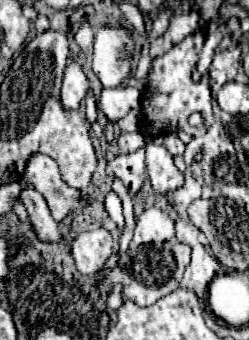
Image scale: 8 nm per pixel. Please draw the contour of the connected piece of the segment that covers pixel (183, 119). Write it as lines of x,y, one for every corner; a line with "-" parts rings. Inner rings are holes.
193,32
189,34
183,42
175,44
169,52
157,56
153,62
151,62
151,70
149,70
149,88
145,90
145,96
143,96
143,104
141,104
141,110
143,110
143,122
141,122
141,128
147,136
161,136
161,134
167,134
167,132
187,132
189,136
199,136
203,130
209,130
209,126
213,124
213,96
211,96
211,86
209,86
209,74
203,74
203,78
199,82
193,82
193,72
197,70
197,62
199,62
199,54
201,54
201,48
203,48
203,42
205,42
205,34
203,32
-
193,112
201,112
205,116
205,128
203,130
197,130
197,128
191,128
187,118
193,114

